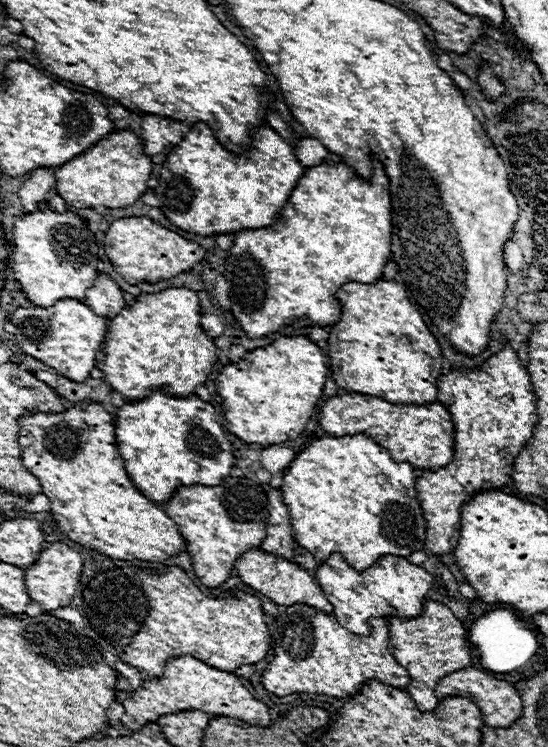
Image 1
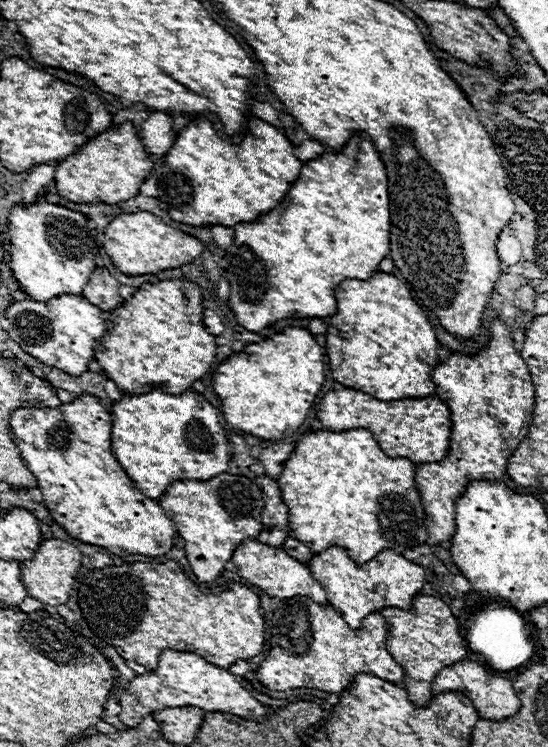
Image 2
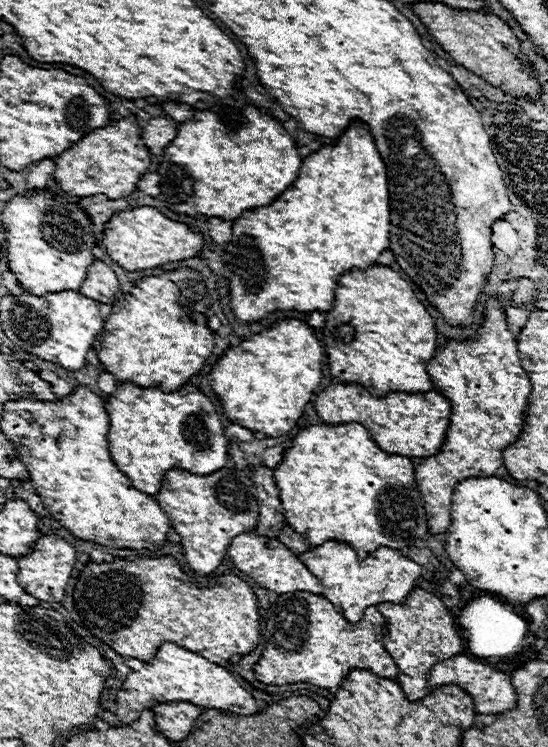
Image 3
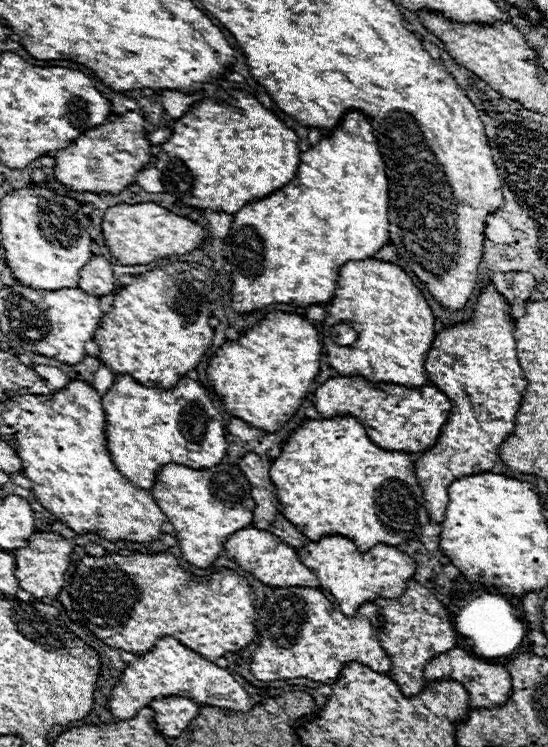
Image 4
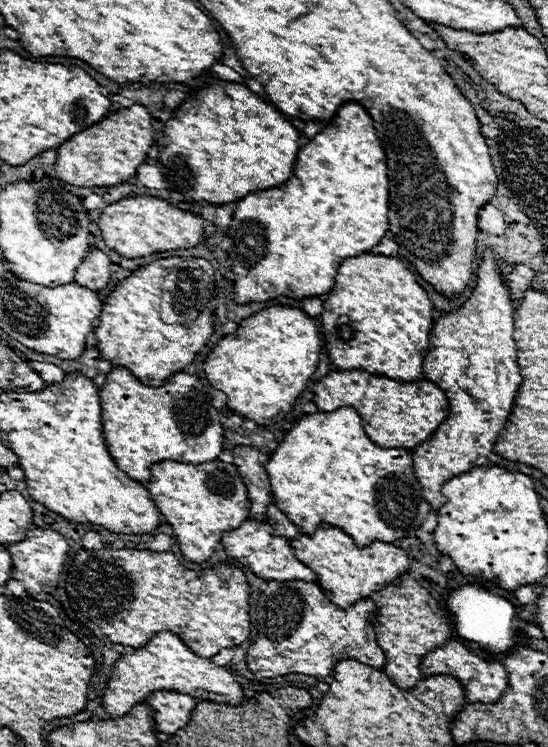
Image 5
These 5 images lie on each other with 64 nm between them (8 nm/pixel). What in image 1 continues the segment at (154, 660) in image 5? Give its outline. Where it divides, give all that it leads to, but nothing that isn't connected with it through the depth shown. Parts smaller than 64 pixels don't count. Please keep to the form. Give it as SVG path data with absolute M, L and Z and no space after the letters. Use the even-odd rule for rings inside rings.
M190 654L166 660L164 674L160 678L150 678L148 682L142 682L130 696L126 696L126 700L122 700L122 706L126 712L120 720L128 730L140 730L146 722L156 722L162 714L182 710L200 710L212 716L230 716L254 726L272 724L268 706L252 698L252 694L240 684L238 676L212 668Z

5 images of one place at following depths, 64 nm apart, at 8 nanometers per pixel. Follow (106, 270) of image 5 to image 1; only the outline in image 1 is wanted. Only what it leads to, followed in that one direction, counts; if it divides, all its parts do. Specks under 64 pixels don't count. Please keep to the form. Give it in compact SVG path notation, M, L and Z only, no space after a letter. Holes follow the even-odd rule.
M100 272L98 278L94 280L94 286L90 286L90 290L86 290L86 304L96 314L114 318L126 306L126 300L122 296L120 286L110 276Z

